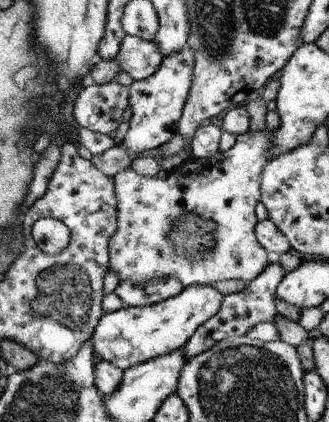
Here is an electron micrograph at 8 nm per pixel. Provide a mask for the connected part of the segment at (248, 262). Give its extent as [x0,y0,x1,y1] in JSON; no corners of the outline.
[109,129,274,288]

